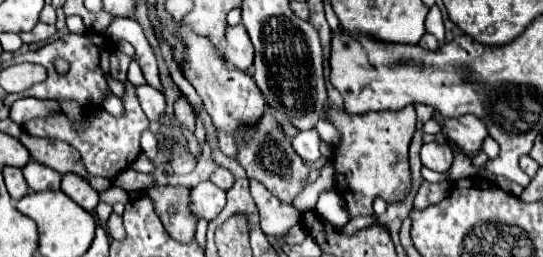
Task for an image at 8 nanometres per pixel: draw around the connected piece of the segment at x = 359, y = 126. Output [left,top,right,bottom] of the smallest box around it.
[325,105,415,217]

